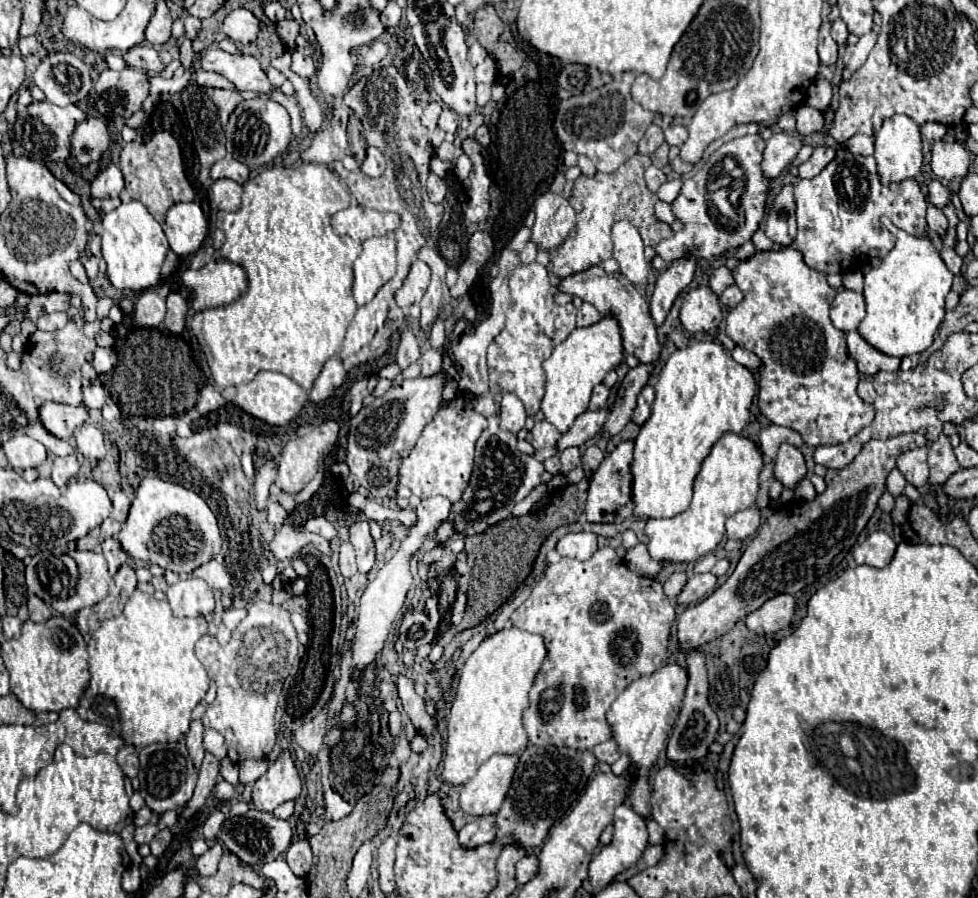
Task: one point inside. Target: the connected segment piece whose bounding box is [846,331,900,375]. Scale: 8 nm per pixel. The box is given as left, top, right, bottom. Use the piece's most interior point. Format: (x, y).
(869, 360)

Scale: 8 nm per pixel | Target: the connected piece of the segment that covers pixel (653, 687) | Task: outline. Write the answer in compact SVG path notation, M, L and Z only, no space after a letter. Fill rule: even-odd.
M668 663L662 669L654 671L652 675L644 675L632 681L614 701L608 723L612 725L614 739L622 753L632 757L634 769L634 783L630 789L630 801L634 811L642 819L652 819L650 813L650 787L648 787L648 769L658 759L658 753L664 749L668 733L674 727L674 721L680 711L680 703L684 697L684 689L688 683L688 673L684 667L676 663Z

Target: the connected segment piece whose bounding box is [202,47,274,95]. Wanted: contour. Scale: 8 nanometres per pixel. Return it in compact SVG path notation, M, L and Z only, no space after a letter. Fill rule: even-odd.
M212 47L206 49L206 53L202 55L202 67L206 71L216 71L224 75L228 81L234 83L238 91L254 91L266 95L274 91L258 59L252 55L242 55L242 53L230 55L218 47L216 49Z

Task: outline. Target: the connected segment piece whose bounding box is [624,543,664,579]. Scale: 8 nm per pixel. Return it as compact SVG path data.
M638 543L634 549L626 551L624 563L630 567L630 571L634 571L634 573L638 573L642 577L650 577L650 579L654 579L664 567L662 561L654 561L650 557L650 553L648 553L644 543Z

